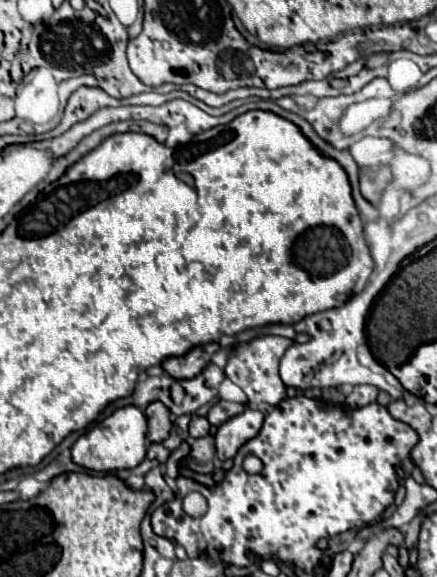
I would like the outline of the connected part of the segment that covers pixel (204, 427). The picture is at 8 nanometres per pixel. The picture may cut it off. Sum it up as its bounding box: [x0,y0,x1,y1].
[189,416,211,438]

